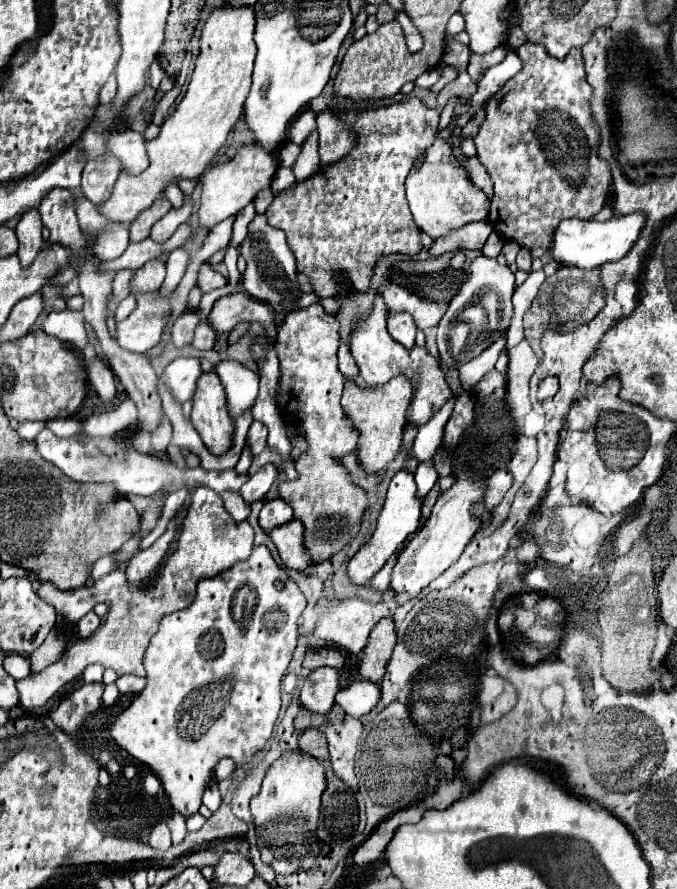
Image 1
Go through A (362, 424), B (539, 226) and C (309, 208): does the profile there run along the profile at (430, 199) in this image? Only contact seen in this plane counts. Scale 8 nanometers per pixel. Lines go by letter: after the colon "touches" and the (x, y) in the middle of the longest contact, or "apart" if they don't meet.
A: apart
B: touches (489, 208)
C: touches (405, 181)

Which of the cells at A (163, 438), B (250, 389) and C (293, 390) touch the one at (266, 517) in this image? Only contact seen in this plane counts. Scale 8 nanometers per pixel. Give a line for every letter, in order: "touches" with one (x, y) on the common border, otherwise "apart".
A: apart
B: apart
C: touches (289, 506)

